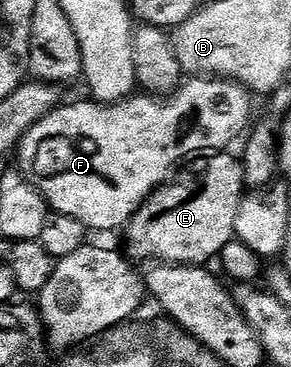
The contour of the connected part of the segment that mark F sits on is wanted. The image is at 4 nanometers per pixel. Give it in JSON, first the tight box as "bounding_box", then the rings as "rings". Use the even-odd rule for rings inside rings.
{"bounding_box":[16,75,252,231],"rings":[[[198,75],[179,85],[165,99],[154,95],[138,96],[131,95],[117,103],[99,103],[93,99],[78,101],[75,105],[63,103],[22,136],[16,150],[17,168],[42,192],[47,206],[54,213],[80,219],[90,231],[121,230],[130,224],[134,212],[149,199],[150,194],[171,180],[170,172],[185,157],[225,150],[252,125],[251,94],[237,81],[207,79]]]}

